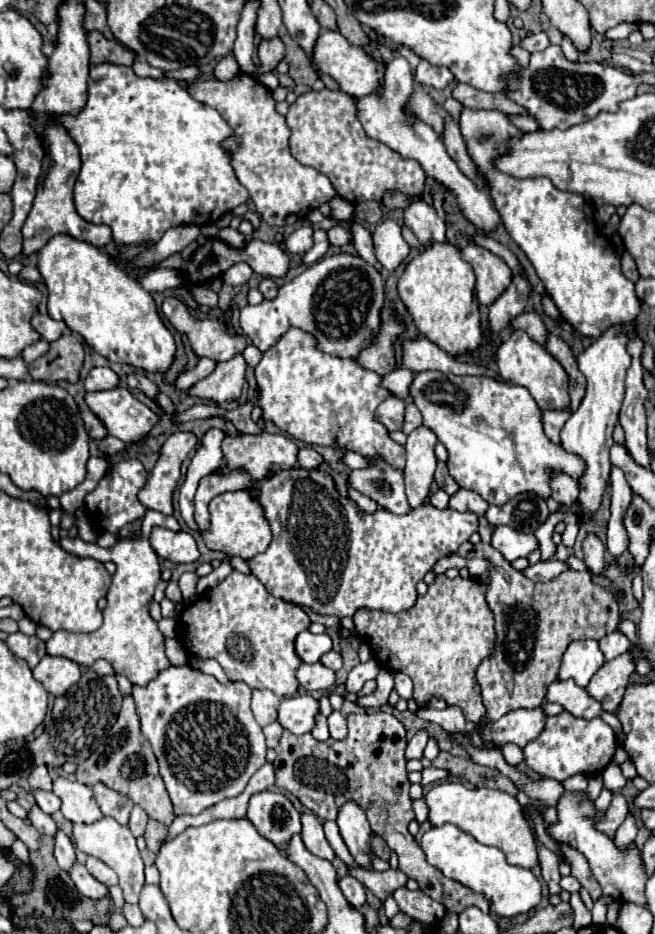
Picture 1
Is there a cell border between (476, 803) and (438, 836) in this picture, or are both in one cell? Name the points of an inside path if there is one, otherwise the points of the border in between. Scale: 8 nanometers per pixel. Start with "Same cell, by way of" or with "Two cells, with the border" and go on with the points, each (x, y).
Two cells, with the border (433, 827), (440, 827), (446, 824), (456, 825), (461, 831), (468, 833), (479, 843), (498, 847), (505, 854), (507, 863), (524, 868)

